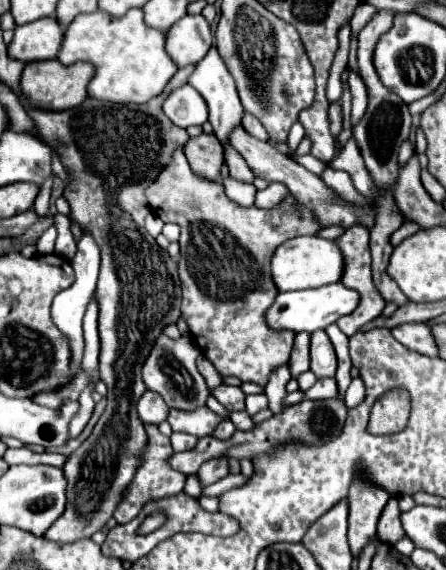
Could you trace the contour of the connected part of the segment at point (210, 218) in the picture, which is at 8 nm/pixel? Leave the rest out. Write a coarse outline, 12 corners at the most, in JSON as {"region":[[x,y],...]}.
{"region":[[183,148],[147,186],[181,226],[181,318],[219,374],[265,386],[271,254],[317,236],[291,194],[243,208]]}

